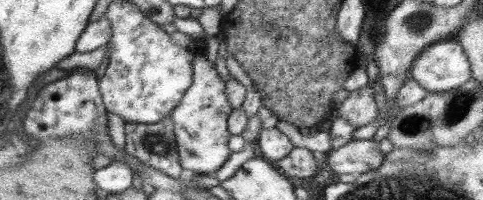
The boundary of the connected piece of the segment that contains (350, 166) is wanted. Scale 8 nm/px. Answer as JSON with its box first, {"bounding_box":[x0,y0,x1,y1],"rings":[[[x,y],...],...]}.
{"bounding_box":[323,139,383,177],"rings":[[[352,139],[344,146],[330,150],[326,160],[323,162],[324,168],[330,170],[333,177],[336,174],[359,175],[380,166],[383,159],[382,153],[378,149],[378,143],[370,140]]]}

